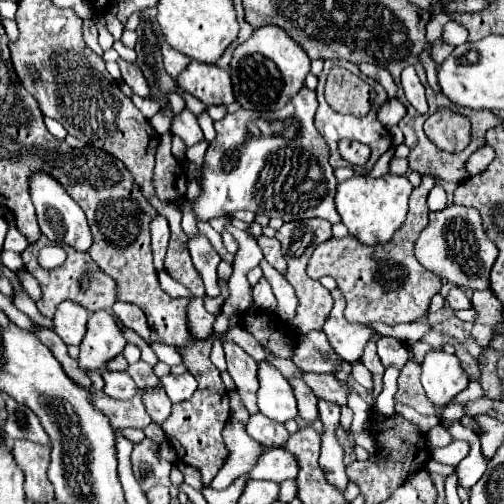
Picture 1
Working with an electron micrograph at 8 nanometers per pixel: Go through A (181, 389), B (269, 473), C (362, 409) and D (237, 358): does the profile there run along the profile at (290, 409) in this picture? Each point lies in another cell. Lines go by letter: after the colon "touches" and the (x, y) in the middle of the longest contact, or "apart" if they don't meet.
A: apart
B: apart
C: apart
D: touches (257, 388)

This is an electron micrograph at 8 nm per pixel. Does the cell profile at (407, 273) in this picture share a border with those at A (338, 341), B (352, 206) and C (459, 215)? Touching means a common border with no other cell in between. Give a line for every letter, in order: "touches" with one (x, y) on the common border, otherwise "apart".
A: touches (345, 307)
B: touches (392, 234)
C: touches (416, 257)

